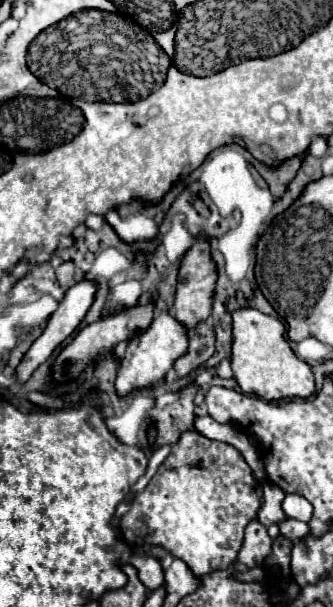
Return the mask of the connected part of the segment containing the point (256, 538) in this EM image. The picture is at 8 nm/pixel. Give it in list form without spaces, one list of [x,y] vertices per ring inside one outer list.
[[[258,520],[248,524],[242,550],[238,554],[238,562],[246,568],[254,568],[264,564],[266,556],[272,552],[272,538],[266,532],[266,526],[262,526]]]

